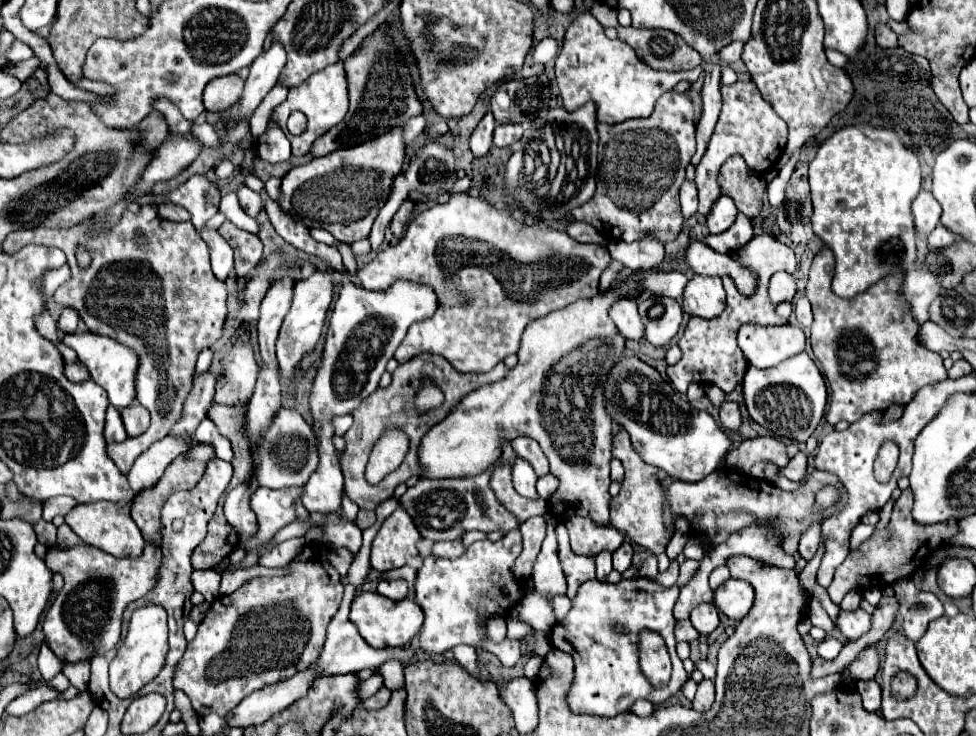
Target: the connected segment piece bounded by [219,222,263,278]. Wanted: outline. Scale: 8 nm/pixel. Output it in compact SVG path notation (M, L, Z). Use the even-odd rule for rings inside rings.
M223 222L219 232L235 250L235 272L237 272L237 276L241 276L241 278L247 276L261 260L261 254L263 254L261 240L257 236L253 236L251 232L237 228L231 222Z

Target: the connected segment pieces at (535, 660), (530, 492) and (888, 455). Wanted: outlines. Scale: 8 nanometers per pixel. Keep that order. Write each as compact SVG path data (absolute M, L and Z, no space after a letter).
M531 656L529 662L525 664L525 678L535 682L535 678L543 678L543 674L547 674L547 666L543 666L543 658Z
M517 458L515 466L513 466L513 486L515 486L515 490L525 498L539 498L539 494L535 490L535 482L537 482L537 476L535 476L533 468L527 462L523 462L521 458Z
M891 442L891 444L883 444L881 450L879 450L879 456L874 463L874 475L879 482L887 482L897 466L897 458L899 458L899 452L897 452L897 446Z

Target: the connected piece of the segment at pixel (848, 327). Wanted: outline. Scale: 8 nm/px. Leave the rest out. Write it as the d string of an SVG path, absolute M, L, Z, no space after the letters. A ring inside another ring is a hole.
M825 246L813 258L807 282L807 298L813 306L809 340L829 382L831 394L825 420L831 426L839 420L853 424L865 414L885 412L893 404L907 406L923 386L947 378L943 358L927 350L917 338L919 324L901 292L905 272L891 274L891 278L883 278L871 290L847 300L831 292L833 268L833 252Z

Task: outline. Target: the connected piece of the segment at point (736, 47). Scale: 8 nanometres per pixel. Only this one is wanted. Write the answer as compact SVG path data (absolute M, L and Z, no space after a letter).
M731 42L719 52L719 58L723 64L735 64L737 60L741 60L741 52L743 52L743 42Z

